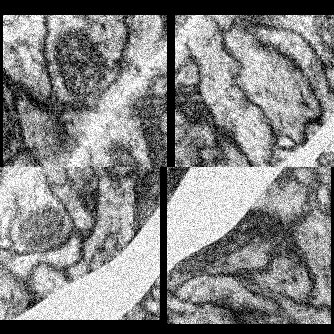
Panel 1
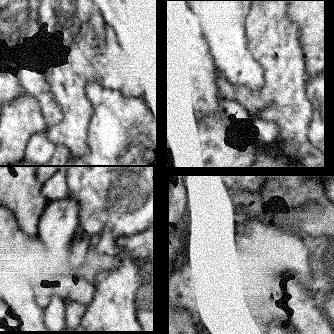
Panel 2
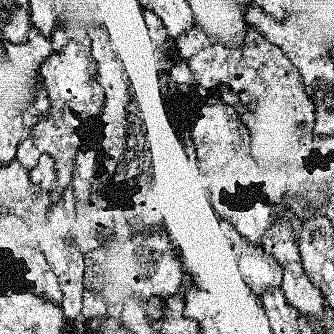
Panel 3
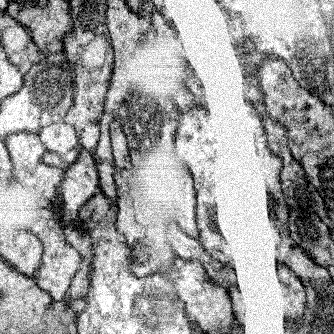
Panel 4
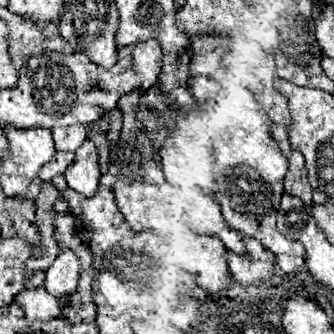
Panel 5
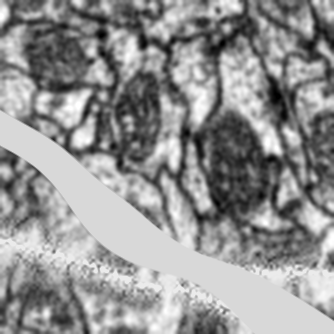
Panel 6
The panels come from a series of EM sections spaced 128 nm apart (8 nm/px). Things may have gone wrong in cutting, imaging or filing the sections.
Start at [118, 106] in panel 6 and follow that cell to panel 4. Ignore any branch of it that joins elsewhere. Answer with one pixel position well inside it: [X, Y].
[144, 223]

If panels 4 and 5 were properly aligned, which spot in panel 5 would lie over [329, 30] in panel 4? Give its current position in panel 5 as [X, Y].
[322, 33]

